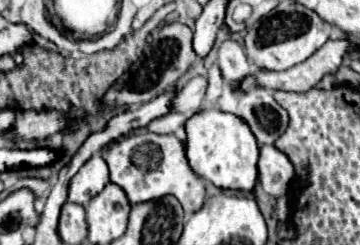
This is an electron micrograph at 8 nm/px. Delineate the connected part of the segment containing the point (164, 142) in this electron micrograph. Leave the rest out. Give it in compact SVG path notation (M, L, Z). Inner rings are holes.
M138 133L128 139L120 139L104 151L104 161L110 169L110 181L124 189L130 205L146 203L166 195L174 195L184 213L196 213L202 209L206 199L206 187L202 179L192 171L186 159L186 145L174 135Z

